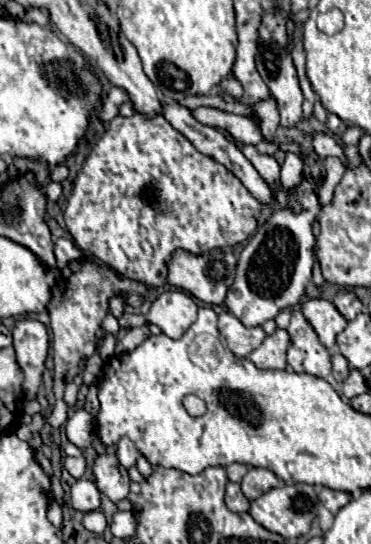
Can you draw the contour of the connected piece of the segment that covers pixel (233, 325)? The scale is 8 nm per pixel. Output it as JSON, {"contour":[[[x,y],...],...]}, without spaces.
{"contour":[[[220,313],[218,331],[236,357],[248,357],[266,337],[262,327],[244,327],[232,313]]]}

